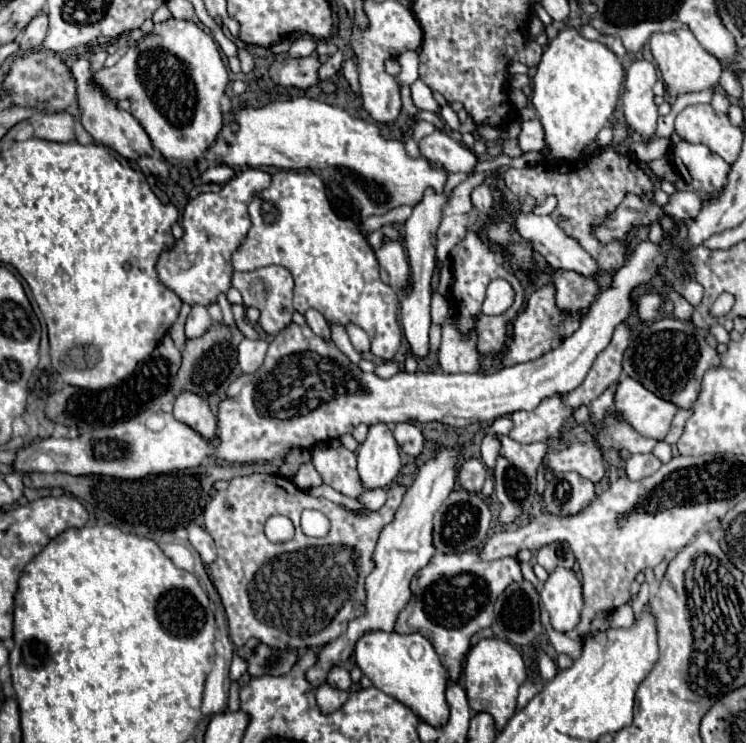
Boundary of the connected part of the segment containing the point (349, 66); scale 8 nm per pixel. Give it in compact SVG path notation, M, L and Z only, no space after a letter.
M347 59L347 61L343 63L343 75L345 75L345 79L349 81L351 89L353 89L355 93L359 93L359 81L357 81L357 67L355 67L355 59Z

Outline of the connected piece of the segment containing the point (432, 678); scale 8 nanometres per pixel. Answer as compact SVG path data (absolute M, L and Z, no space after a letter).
M385 631L367 633L355 645L355 661L377 689L405 703L421 721L433 727L443 727L447 723L449 705L445 699L445 689L449 675L441 665L433 645L423 635L399 635Z

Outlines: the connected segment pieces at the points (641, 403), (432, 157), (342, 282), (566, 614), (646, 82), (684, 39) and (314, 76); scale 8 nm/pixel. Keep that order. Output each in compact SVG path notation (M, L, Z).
M623 375L615 391L615 415L629 423L639 435L663 439L677 413L677 407L669 401L655 397L635 379Z
M435 131L419 141L419 151L429 161L441 163L449 173L471 173L477 157L443 131Z
M279 171L271 179L271 185L257 193L249 203L249 217L253 221L245 243L233 255L235 271L249 273L265 265L283 265L291 271L295 279L295 299L293 307L299 313L307 309L317 309L327 323L337 323L347 327L349 323L359 325L371 339L371 353L383 361L391 361L401 345L401 327L397 323L397 293L379 279L377 257L367 243L365 235L359 231L357 223L351 219L341 219L333 213L327 199L327 187L323 179L315 173Z
M555 569L543 585L541 603L549 613L551 625L559 633L569 633L577 627L583 609L581 597L581 583L575 571L569 569Z
M635 61L625 79L623 113L631 131L639 133L643 143L649 143L657 131L657 105L653 101L653 85L657 81L655 67L649 61Z
M677 29L671 33L653 33L649 45L651 45L651 55L655 57L657 67L661 69L663 81L669 89L669 95L673 95L673 97L677 97L681 93L711 89L721 77L723 65L719 63L717 57L709 55L701 47L701 43L695 39L695 35L691 31Z
M317 55L309 57L297 57L297 59L283 59L283 61L273 61L269 67L269 77L283 87L297 87L297 89L309 89L309 87L319 87L325 95L331 95L337 91L337 85L333 81L325 81L319 77L319 67L321 61Z

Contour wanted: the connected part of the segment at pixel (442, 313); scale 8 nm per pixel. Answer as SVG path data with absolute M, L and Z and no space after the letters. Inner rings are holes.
M435 291L431 297L431 319L433 319L433 323L443 323L447 317L447 311L449 311L449 303L445 301L443 295L439 295Z

